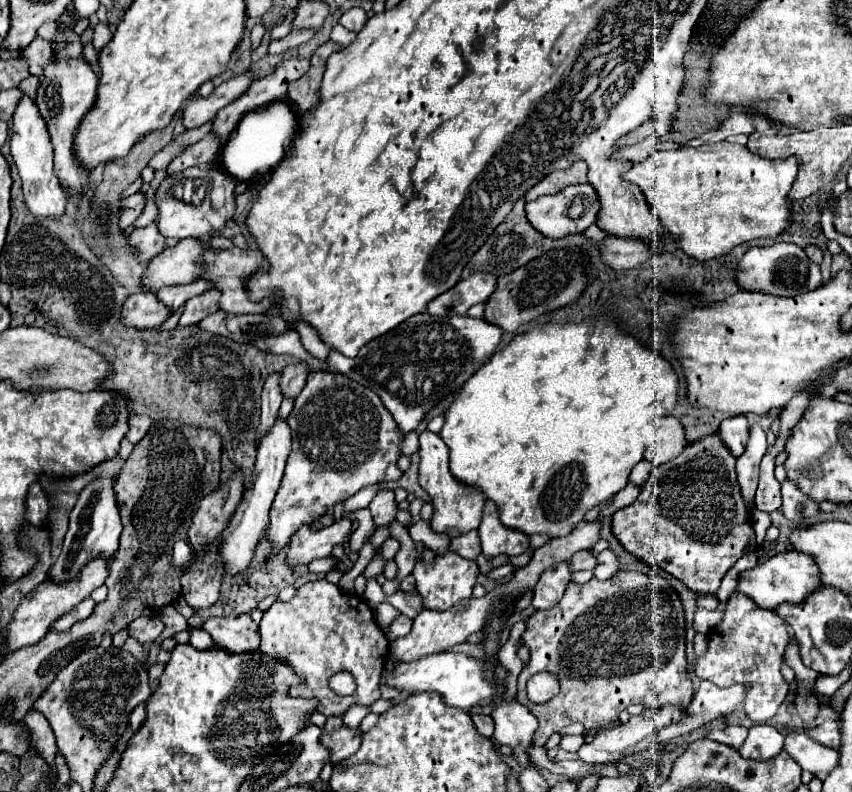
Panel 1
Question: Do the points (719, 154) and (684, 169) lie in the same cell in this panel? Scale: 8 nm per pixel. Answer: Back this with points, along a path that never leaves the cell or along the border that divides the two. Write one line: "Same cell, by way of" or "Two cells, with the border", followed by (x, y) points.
Same cell, by way of (703, 164)

